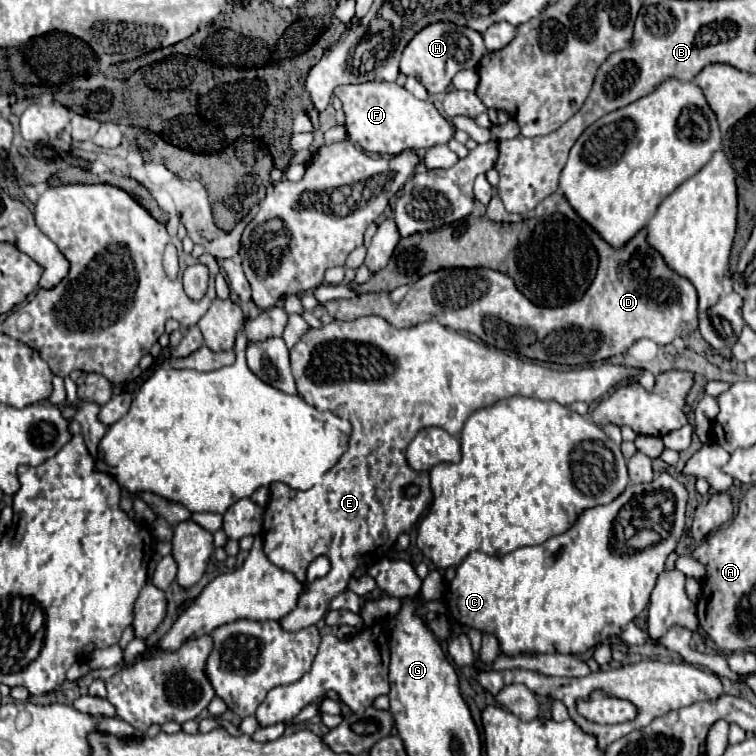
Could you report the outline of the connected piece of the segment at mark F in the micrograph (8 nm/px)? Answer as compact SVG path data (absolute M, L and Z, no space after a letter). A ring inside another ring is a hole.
M365 82L337 86L333 92L343 102L345 128L351 142L359 144L365 152L397 154L401 150L431 148L447 144L453 138L449 122L437 112L431 102L423 102L395 82Z

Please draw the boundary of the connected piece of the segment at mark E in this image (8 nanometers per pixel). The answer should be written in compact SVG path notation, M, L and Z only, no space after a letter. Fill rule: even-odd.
M365 316L365 318L353 320L353 322L335 320L335 322L331 322L331 324L323 326L323 328L319 328L319 330L311 328L311 330L309 330L309 332L291 348L291 368L293 368L293 376L295 376L295 384L297 384L299 396L301 396L305 402L313 404L315 408L331 410L333 414L337 414L337 416L341 416L341 418L347 418L347 420L351 422L351 426L353 426L353 432L351 432L351 438L349 438L349 450L347 450L347 452L341 456L341 460L323 476L321 486L315 486L315 490L311 488L311 490L305 490L305 492L297 492L297 490L291 490L289 486L285 486L285 484L271 484L271 486L269 486L269 488L271 488L271 500L269 500L269 506L265 508L265 514L263 514L263 530L261 530L263 540L265 540L265 554L267 554L267 558L269 558L275 566L279 566L281 570L287 570L287 572L295 574L299 580L305 580L307 568L309 568L309 564L311 564L317 556L327 556L327 558L331 560L331 572L329 572L325 578L313 580L313 582L309 584L309 590L301 596L297 608L295 608L289 616L283 616L283 618L281 618L281 626L283 626L285 630L301 630L301 628L307 628L307 626L311 626L311 624L317 624L317 622L327 614L327 610L329 610L329 608L327 608L327 602L347 588L349 576L353 576L353 572L357 570L357 566L361 566L361 564L371 566L371 564L375 564L377 560L383 560L383 558L389 554L389 550L393 548L397 536L399 536L401 532L409 532L409 530L413 528L413 524L421 518L421 514L429 508L429 504L431 504L431 500L433 500L431 488L429 488L429 474L427 474L427 484L421 484L421 478L423 478L423 476L421 476L419 472L411 470L411 468L407 466L407 460L405 460L405 448L407 448L409 442L417 436L419 430L431 428L431 426L439 426L439 428L447 430L449 434L457 436L457 434L461 432L465 420L467 420L475 410L485 408L485 406L491 406L491 404L495 404L495 402L501 400L501 398L519 396L519 394L521 394L521 396L529 396L529 398L537 398L537 400L555 400L555 402L559 402L559 404L563 404L563 406L571 406L573 402L587 402L587 404L591 404L591 402L603 398L603 396L605 396L611 388L615 388L617 384L631 382L631 380L635 380L635 378L643 372L641 368L627 368L627 366L623 366L623 364L609 364L609 362L605 362L605 364L601 364L601 366L597 366L597 368L549 370L549 368L539 366L539 364L533 362L533 360L523 360L523 358L519 358L519 356L505 354L505 352L499 350L499 348L487 346L487 344L483 344L483 342L475 342L475 340L471 340L469 336L463 336L463 334L459 334L459 332L455 332L455 330L451 330L451 328L445 328L445 326L441 326L439 322L433 322L433 320L423 322L423 324L417 324L417 326L411 326L411 328L401 328L401 330L399 330L399 328L393 328L387 320L381 320L379 316ZM407 486L419 486L419 494L407 498L407 494L405 494L405 488L407 488Z

